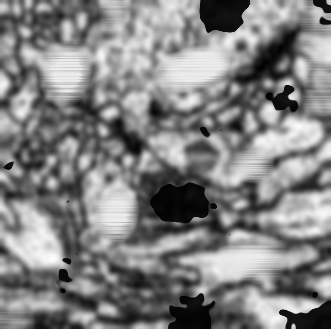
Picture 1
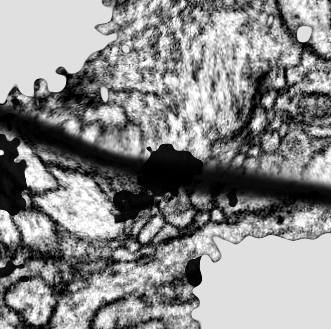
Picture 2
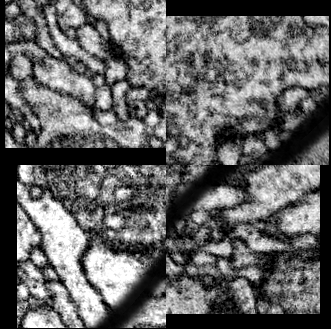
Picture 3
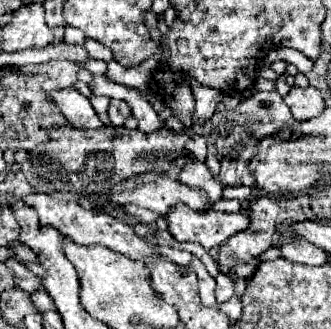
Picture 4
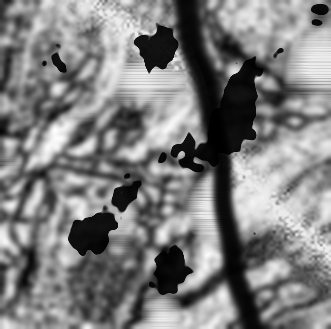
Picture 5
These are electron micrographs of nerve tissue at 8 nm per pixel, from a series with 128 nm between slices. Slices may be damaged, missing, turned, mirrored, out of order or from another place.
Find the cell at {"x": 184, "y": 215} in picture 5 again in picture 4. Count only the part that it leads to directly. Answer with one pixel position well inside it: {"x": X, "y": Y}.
{"x": 77, "y": 109}

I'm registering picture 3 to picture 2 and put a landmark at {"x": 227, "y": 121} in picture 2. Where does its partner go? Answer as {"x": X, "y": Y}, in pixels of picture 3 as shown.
{"x": 255, "y": 113}

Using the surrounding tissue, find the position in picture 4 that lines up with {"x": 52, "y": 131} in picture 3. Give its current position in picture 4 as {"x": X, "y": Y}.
{"x": 35, "y": 136}

